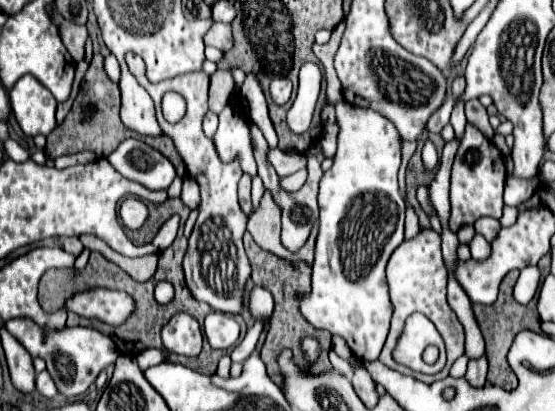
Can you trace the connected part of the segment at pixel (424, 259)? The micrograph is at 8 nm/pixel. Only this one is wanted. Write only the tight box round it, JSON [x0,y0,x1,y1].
[379,229,463,383]

